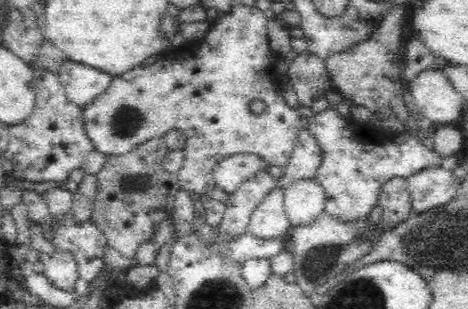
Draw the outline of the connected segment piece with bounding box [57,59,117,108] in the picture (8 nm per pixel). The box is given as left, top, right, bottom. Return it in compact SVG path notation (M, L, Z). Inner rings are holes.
M66 59L57 72L68 100L84 108L108 90L117 74L96 69L94 66L80 65Z

